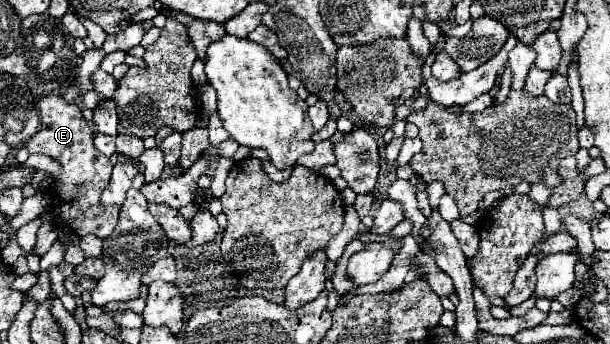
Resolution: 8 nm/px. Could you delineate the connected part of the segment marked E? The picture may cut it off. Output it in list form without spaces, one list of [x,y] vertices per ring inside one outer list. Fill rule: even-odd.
[[[49,94],[39,100],[39,132],[27,140],[29,154],[47,154],[63,166],[63,174],[59,180],[53,182],[51,192],[51,212],[57,224],[71,228],[77,236],[99,236],[107,238],[119,216],[117,206],[101,206],[99,196],[107,188],[111,178],[111,162],[93,146],[91,130],[81,114],[77,104],[65,104],[59,94]]]

